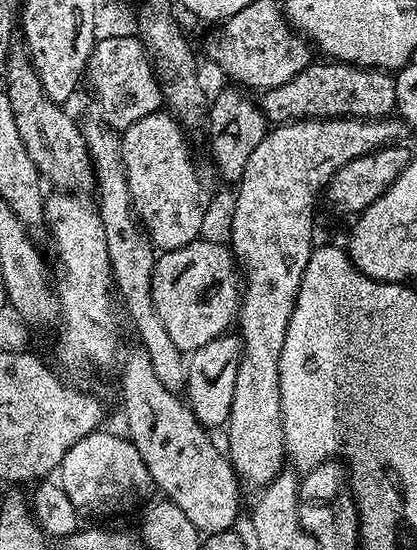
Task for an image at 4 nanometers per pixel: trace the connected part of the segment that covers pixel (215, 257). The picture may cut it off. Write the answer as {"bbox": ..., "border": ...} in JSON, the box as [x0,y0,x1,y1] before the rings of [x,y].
{"bbox":[151,239,243,355],"border":[[[198,239],[178,249],[162,252],[153,263],[151,299],[155,299],[155,311],[171,335],[171,343],[188,355],[203,343],[222,336],[228,325],[234,324],[241,307],[243,281],[239,276],[237,259],[228,244]]]}

